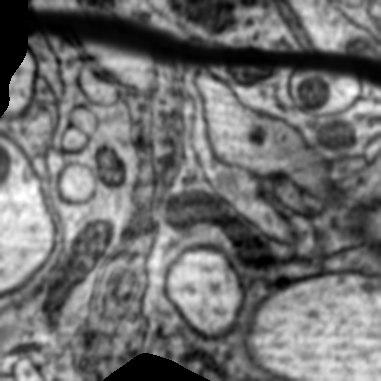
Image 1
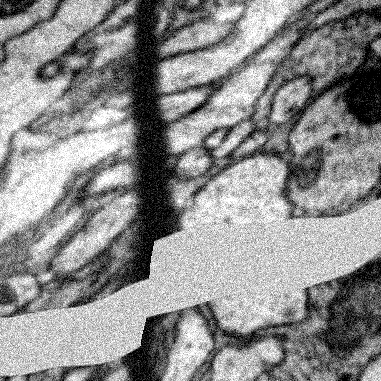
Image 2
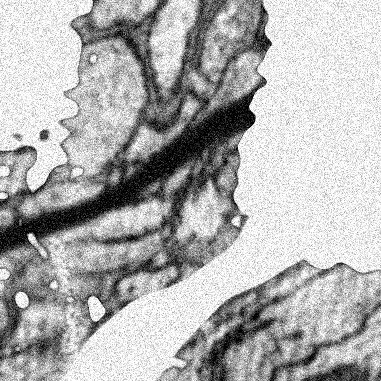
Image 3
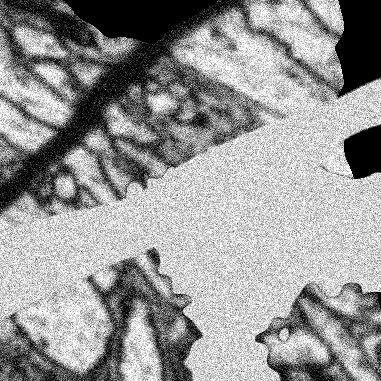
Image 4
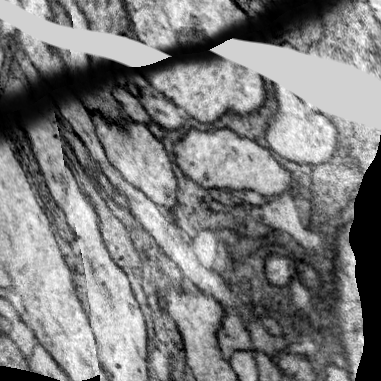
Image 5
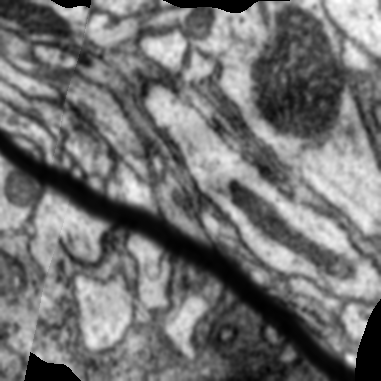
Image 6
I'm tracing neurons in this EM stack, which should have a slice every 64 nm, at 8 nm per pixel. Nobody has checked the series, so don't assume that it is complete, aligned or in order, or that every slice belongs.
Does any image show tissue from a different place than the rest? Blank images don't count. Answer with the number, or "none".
1

